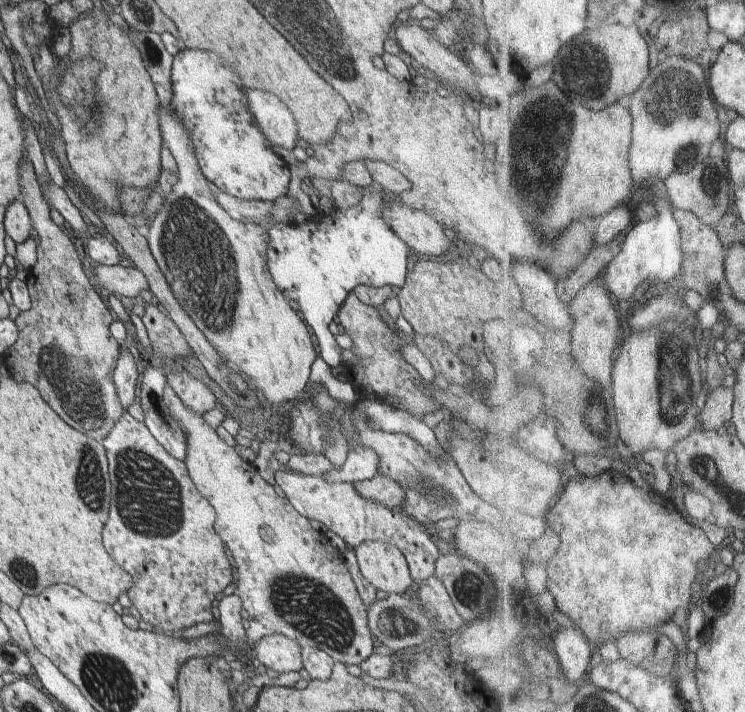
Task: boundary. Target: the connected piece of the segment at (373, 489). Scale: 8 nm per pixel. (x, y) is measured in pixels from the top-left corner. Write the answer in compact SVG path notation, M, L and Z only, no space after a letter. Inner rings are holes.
M379 474L366 481L357 481L353 486L365 500L382 504L388 509L400 509L405 500L403 489L388 477Z

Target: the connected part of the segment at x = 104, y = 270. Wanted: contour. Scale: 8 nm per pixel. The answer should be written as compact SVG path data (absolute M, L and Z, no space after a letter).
M98 265L95 268L101 288L117 296L134 297L149 291L146 275L136 267L117 265Z

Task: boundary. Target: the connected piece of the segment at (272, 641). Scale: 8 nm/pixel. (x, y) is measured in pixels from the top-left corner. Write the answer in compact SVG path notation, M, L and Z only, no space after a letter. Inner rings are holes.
M274 633L262 637L254 646L256 658L270 670L286 674L303 668L302 646L286 635Z

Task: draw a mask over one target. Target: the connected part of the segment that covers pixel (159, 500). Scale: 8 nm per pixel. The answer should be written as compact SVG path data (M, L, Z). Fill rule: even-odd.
M123 411L120 420L101 441L110 462L111 482L110 518L101 535L106 552L133 578L127 594L134 608L140 612L142 620L150 622L160 632L174 632L198 622L212 622L217 617L216 594L228 592L234 582L233 568L222 539L215 531L217 514L214 507L194 486L184 461L170 456L146 425L128 411Z

